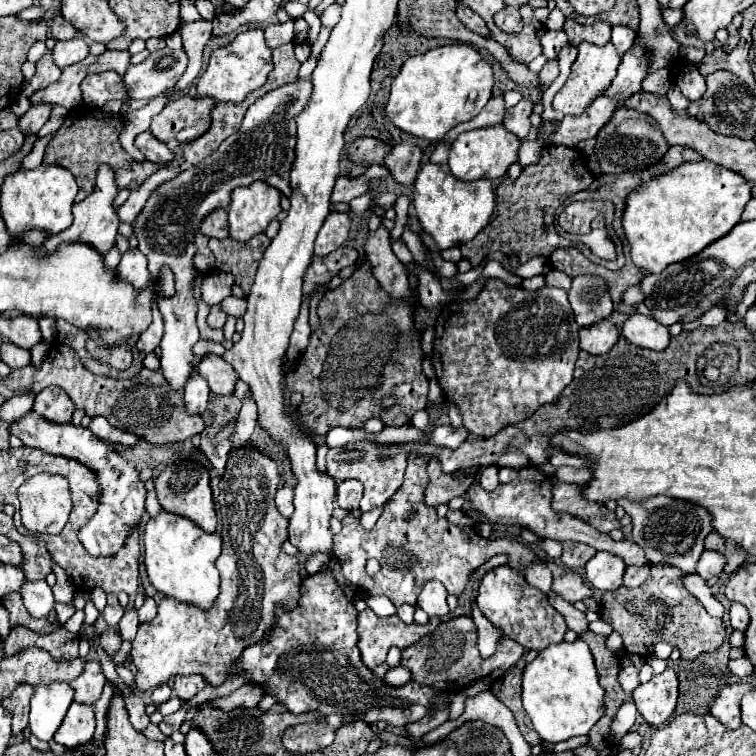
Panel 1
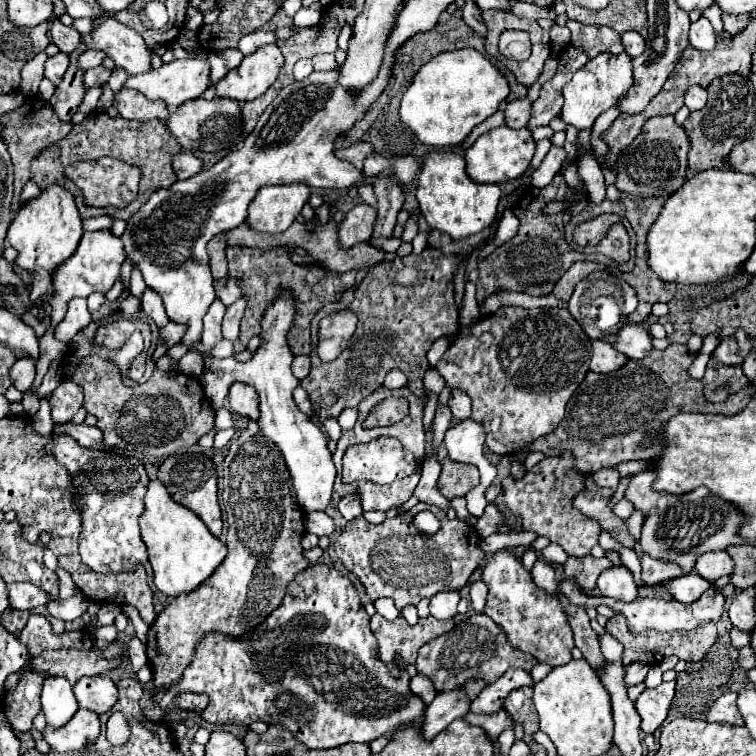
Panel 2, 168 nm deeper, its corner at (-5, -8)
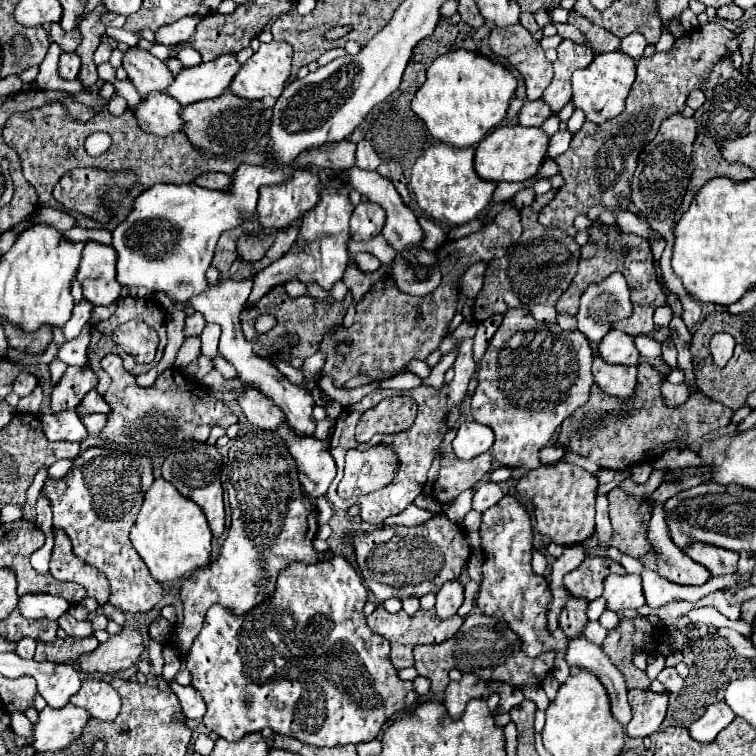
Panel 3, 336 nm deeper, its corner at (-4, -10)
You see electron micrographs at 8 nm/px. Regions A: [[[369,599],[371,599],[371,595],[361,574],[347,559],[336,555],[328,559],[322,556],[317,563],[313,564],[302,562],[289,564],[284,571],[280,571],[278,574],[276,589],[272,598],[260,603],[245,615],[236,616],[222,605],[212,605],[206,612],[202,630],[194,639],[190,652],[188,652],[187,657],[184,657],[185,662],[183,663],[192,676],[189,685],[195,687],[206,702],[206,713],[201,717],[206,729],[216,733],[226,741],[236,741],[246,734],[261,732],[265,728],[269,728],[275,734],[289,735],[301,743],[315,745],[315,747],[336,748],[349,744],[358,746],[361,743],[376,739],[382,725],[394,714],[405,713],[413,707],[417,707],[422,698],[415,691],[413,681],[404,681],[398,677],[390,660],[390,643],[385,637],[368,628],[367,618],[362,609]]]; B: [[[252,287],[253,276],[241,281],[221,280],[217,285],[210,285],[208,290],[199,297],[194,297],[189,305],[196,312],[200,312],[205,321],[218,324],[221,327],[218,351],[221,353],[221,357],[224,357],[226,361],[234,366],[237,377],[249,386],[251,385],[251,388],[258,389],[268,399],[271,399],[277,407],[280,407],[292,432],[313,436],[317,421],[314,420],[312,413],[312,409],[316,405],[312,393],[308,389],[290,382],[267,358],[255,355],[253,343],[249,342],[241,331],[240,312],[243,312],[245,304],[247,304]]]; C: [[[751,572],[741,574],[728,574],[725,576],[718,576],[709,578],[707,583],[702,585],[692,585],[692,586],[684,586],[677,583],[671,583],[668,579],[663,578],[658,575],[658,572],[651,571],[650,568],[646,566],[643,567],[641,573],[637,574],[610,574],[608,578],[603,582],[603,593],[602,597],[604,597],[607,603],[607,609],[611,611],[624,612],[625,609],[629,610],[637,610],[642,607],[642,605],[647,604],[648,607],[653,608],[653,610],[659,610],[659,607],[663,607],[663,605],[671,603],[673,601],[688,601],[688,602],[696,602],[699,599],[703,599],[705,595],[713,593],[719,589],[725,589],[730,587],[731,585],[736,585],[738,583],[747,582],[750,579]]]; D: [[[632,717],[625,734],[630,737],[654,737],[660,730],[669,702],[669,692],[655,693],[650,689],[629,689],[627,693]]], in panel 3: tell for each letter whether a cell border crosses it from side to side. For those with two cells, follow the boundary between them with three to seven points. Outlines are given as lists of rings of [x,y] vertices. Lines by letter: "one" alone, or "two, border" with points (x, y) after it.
A: one
B: one
C: two, border (639, 573), (642, 588), (645, 603)
D: one

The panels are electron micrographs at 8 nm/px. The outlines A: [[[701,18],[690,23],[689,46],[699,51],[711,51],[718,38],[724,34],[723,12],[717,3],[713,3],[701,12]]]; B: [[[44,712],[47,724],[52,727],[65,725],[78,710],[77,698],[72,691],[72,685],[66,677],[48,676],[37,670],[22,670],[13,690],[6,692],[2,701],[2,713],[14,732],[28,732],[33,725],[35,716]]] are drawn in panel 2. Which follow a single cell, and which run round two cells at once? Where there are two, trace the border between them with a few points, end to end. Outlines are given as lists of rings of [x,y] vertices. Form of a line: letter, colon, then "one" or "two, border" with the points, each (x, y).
A: two, border (702, 16), (708, 20), (712, 29), (719, 36)
B: two, border (45, 675), (39, 694), (39, 702), (42, 709)

